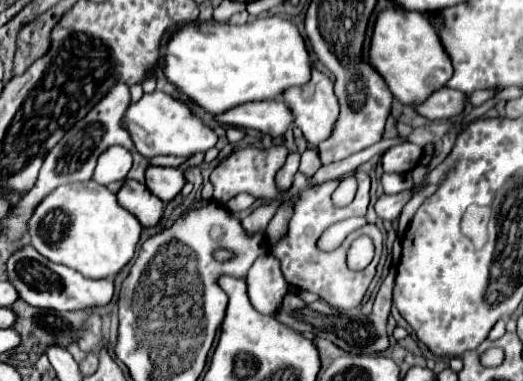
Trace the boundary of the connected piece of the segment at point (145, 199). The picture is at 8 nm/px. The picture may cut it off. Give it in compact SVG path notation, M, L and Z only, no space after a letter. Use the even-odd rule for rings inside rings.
M125 178L123 186L115 196L117 196L117 202L125 210L131 210L131 214L139 218L143 226L155 226L163 214L163 202L157 196L153 196L145 184L137 180Z

